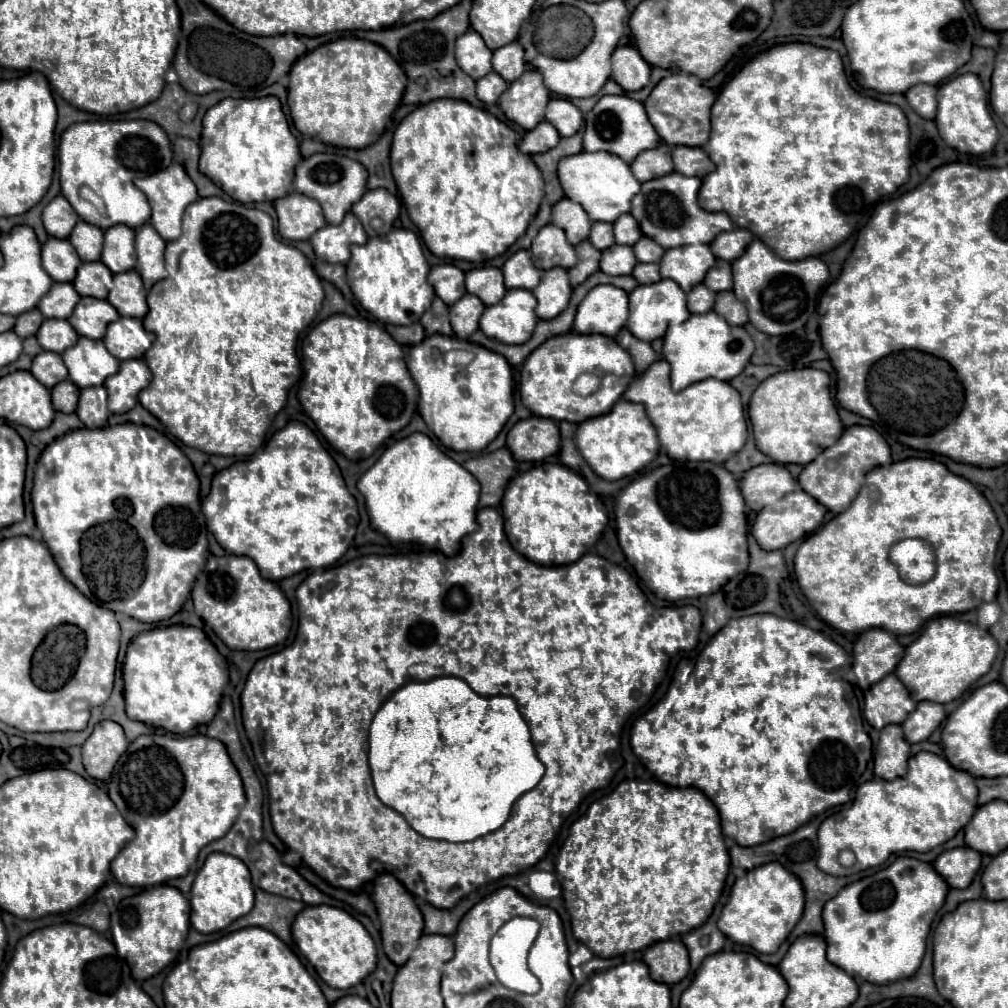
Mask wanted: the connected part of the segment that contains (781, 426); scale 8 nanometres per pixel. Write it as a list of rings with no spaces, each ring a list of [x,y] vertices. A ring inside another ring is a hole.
[[[809,367],[767,377],[751,395],[749,421],[757,449],[781,465],[811,463],[843,433],[843,423],[829,393],[829,375]]]

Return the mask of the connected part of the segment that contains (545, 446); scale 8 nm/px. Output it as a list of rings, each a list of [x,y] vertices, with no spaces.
[[[529,417],[507,433],[507,449],[517,461],[543,461],[559,451],[559,427],[551,419]]]

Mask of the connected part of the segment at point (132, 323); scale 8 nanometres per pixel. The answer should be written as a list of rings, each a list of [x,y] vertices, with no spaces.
[[[121,317],[107,327],[107,347],[119,361],[141,359],[155,341],[155,335],[145,331],[141,319]]]

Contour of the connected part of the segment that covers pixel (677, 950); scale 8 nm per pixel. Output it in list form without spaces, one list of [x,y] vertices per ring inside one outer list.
[[[675,939],[651,945],[645,951],[643,961],[647,963],[649,973],[653,979],[657,979],[657,983],[673,985],[689,973],[689,953],[685,945]]]

